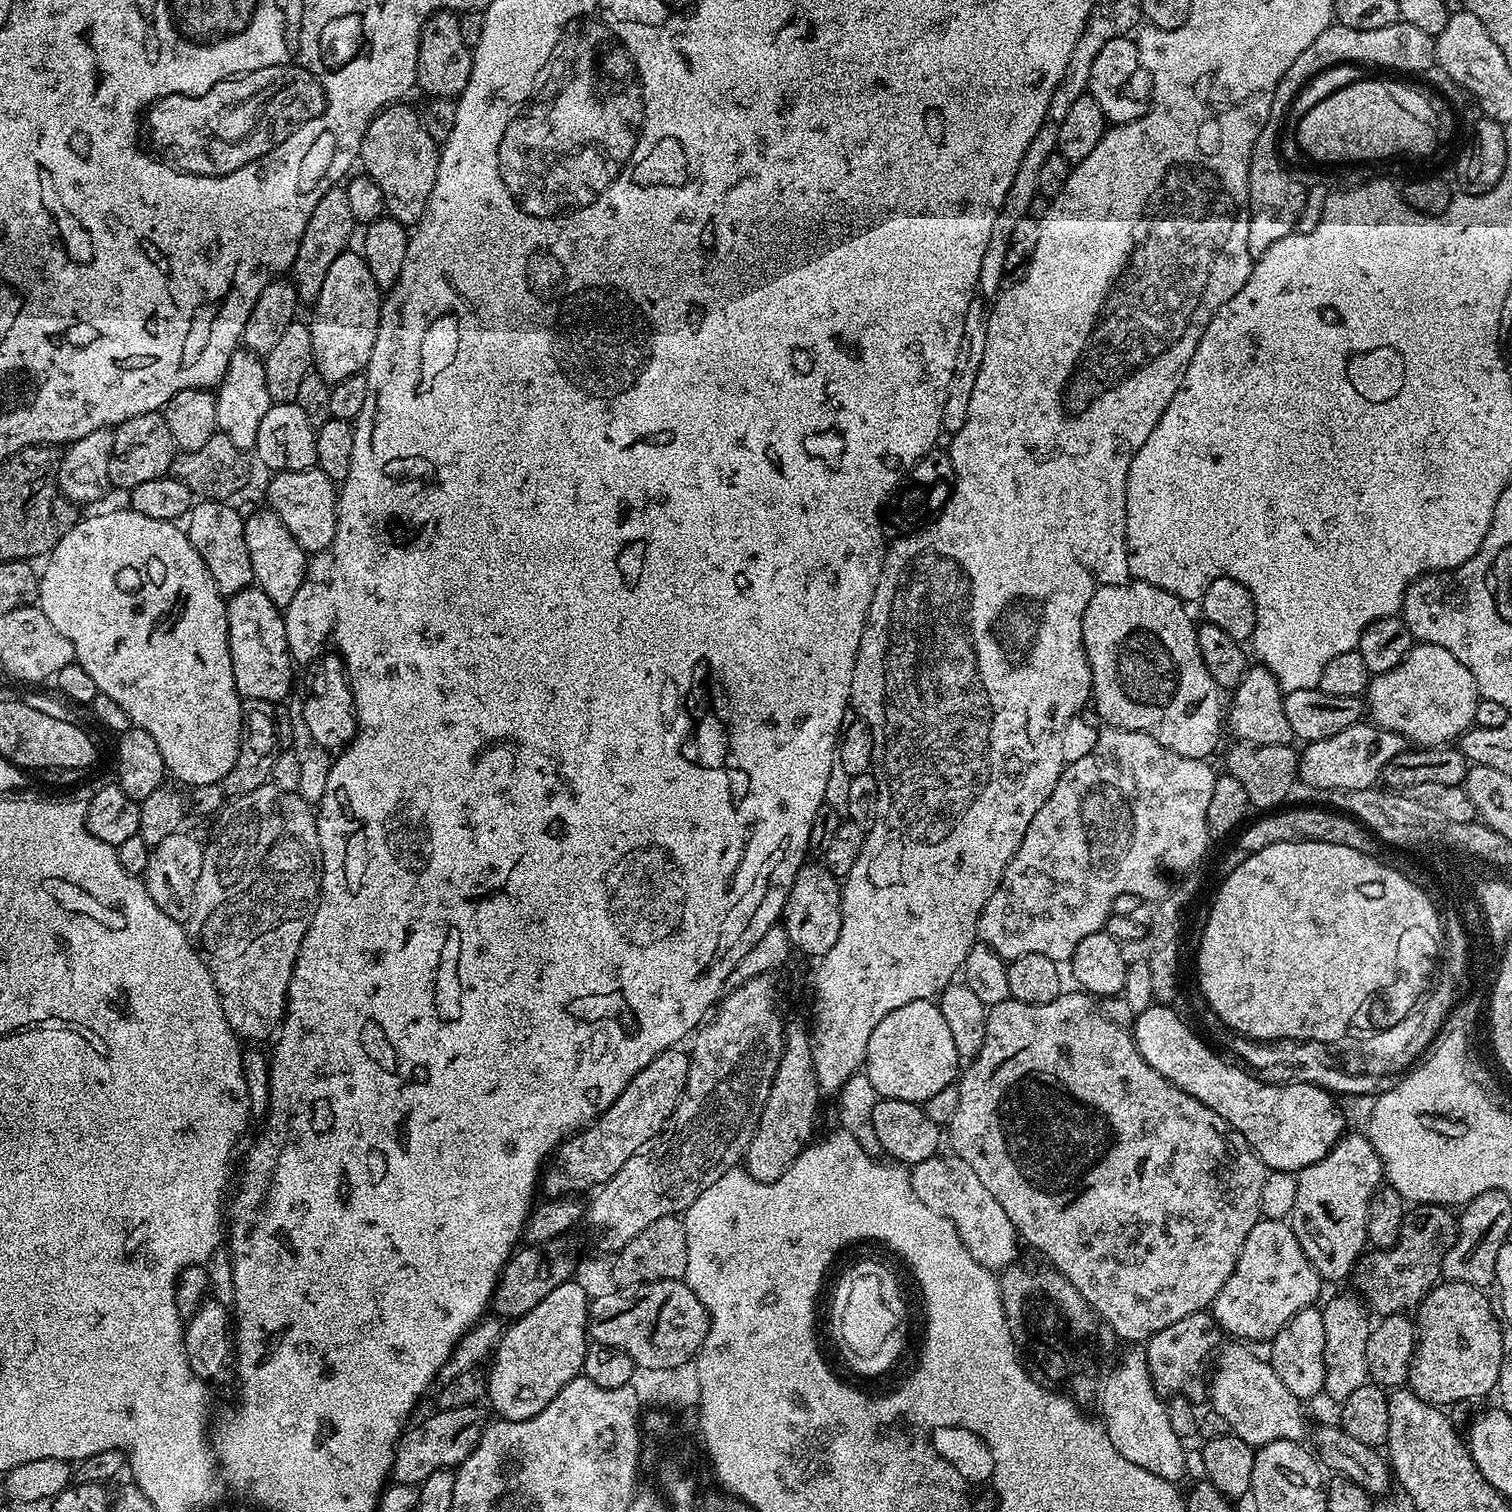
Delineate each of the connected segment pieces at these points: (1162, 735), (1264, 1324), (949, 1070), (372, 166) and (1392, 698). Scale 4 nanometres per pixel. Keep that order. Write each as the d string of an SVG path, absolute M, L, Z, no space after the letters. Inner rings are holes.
M1133 579L1131 582L1122 584L1101 584L1096 593L1090 598L1086 606L1086 614L1082 618L1082 642L1086 650L1088 665L1092 671L1092 695L1091 699L1096 700L1096 708L1104 719L1105 725L1113 728L1124 728L1127 732L1141 732L1154 742L1174 750L1174 754L1182 754L1186 758L1195 760L1208 760L1211 752L1215 750L1216 743L1220 740L1220 696L1222 690L1210 678L1210 670L1206 670L1206 662L1202 662L1202 654L1198 650L1196 641L1197 625L1192 624L1192 616L1187 612L1185 601L1179 600L1174 594L1162 590L1153 584L1147 584L1145 580Z
M1261 1218L1246 1236L1226 1286L1210 1305L1210 1315L1221 1333L1240 1342L1271 1341L1303 1308L1313 1307L1320 1296L1322 1281L1314 1266L1302 1254L1298 1238L1288 1220Z
M915 1000L906 1006L898 1006L898 1010L886 1014L886 1018L878 1022L874 1034L870 1034L864 1063L870 1082L874 1082L877 1097L885 1100L898 1098L911 1104L920 1104L957 1079L956 1063L960 1064L961 1060L961 1056L955 1050L953 1035L946 1026L938 1004L932 1000Z
M408 102L383 108L370 122L360 143L359 163L382 190L387 215L405 226L415 226L426 214L434 182L438 178L441 145L430 138L423 115Z
M1416 642L1398 667L1369 679L1366 712L1372 715L1369 716L1371 723L1398 733L1413 745L1448 746L1473 727L1477 699L1470 670L1466 670L1450 650Z

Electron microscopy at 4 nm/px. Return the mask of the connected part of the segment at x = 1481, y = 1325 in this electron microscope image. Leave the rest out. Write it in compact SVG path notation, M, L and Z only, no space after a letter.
M1440 1282L1424 1294L1424 1299L1415 1309L1417 1341L1406 1384L1414 1395L1428 1404L1447 1406L1459 1400L1476 1400L1499 1385L1504 1357L1504 1330L1500 1326L1497 1309L1496 1312L1492 1309L1491 1302L1484 1295L1485 1289L1475 1288L1466 1282Z

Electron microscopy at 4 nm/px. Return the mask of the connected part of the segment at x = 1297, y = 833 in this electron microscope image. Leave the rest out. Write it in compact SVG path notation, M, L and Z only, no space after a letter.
M1284 806L1279 810L1257 815L1260 817L1256 821L1253 819L1239 833L1239 836L1241 835L1240 840L1238 840L1239 848L1251 854L1258 850L1266 850L1266 846L1274 846L1278 842L1313 840L1314 842L1326 842L1334 846L1350 846L1350 850L1358 850L1367 856L1379 857L1381 855L1381 841L1373 833L1369 832L1360 821L1352 819L1351 816L1339 810L1333 810L1328 806L1325 806L1325 808L1288 807Z

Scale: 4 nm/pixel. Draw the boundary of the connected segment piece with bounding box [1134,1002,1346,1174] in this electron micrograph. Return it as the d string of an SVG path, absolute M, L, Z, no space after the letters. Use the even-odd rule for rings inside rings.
M1153 1003L1152 1007L1137 1015L1134 1039L1142 1058L1146 1058L1146 1062L1154 1066L1162 1078L1186 1094L1198 1098L1198 1102L1210 1106L1210 1110L1217 1112L1223 1120L1230 1122L1230 1126L1240 1131L1242 1138L1246 1138L1246 1142L1264 1163L1265 1169L1299 1174L1306 1166L1326 1158L1328 1151L1345 1135L1344 1116L1336 1105L1338 1100L1333 1093L1308 1083L1268 1083L1257 1078L1251 1071L1243 1072L1244 1068L1239 1063L1231 1064L1223 1060L1218 1054L1220 1052L1204 1036L1200 1037L1174 1009L1163 1008L1160 1004L1163 1003Z

